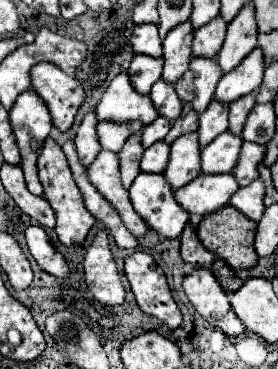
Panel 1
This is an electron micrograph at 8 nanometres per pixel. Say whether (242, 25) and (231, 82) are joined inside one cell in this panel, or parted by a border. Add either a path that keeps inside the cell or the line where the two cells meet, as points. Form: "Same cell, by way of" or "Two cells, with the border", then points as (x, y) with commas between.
Two cells, with the border (224, 73), (230, 72), (233, 68), (239, 66), (243, 58), (258, 47)

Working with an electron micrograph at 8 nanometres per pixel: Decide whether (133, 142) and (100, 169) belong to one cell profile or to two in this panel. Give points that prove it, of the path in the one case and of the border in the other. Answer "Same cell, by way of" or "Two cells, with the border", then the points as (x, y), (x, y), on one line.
Two cells, with the border (119, 153), (119, 164), (122, 185), (126, 189), (128, 189)

